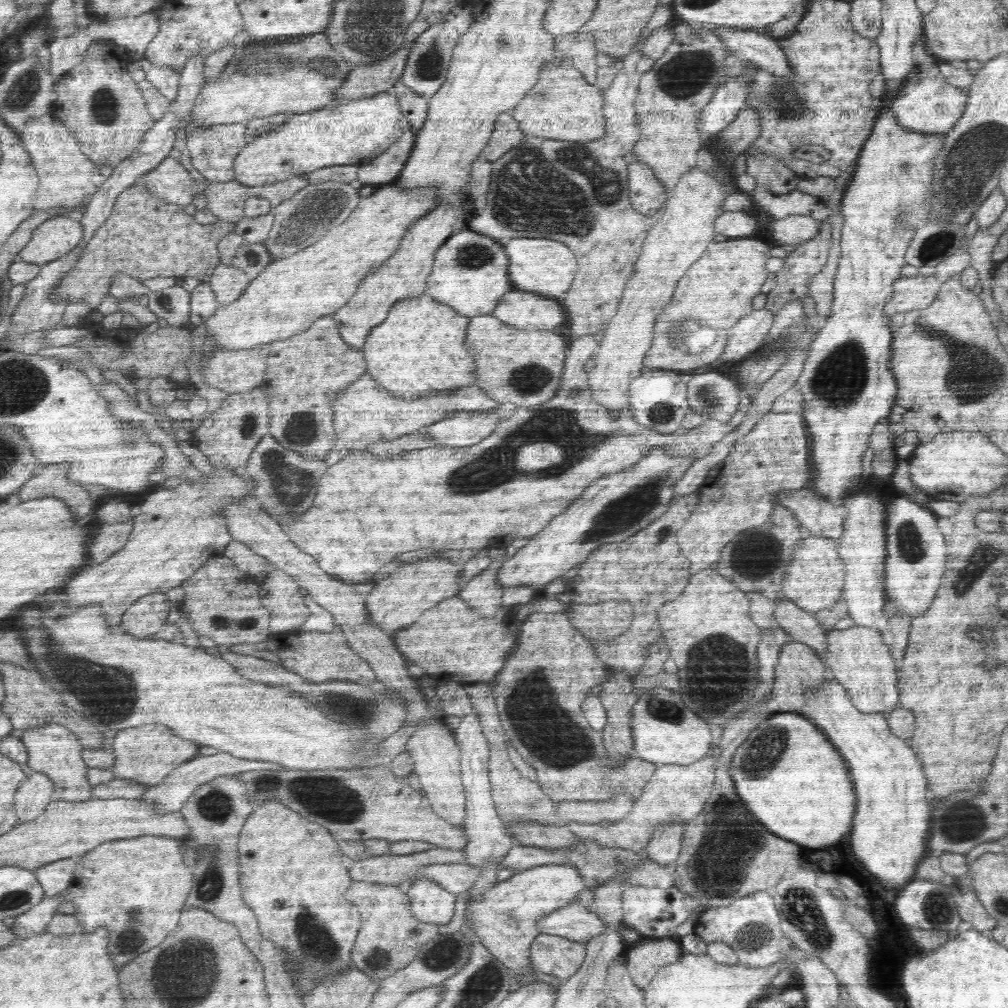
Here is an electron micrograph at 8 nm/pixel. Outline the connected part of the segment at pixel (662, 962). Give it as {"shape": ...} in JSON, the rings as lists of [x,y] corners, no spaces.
{"shape":[[[677,937],[644,938],[644,940],[638,941],[632,949],[626,950],[627,969],[635,985],[645,989],[660,968],[680,960],[683,952],[680,940]]]}

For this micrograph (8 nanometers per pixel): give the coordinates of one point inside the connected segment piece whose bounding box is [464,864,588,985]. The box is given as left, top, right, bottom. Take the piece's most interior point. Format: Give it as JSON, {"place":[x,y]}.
{"place":[505,918]}

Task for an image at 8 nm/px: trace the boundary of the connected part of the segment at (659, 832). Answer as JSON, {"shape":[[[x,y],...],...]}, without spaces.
{"shape":[[[680,820],[670,826],[656,828],[643,854],[662,866],[674,864],[679,857],[682,832],[684,826],[680,824]]]}

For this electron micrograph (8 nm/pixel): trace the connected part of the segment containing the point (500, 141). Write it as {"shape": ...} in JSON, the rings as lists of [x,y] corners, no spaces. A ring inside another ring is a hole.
{"shape":[[[510,113],[500,114],[500,118],[496,120],[494,134],[491,134],[486,148],[482,150],[481,157],[490,162],[502,158],[508,150],[512,150],[524,142],[524,134],[522,134],[521,128],[518,128],[518,122],[512,120],[512,116],[508,116],[508,114]]]}

